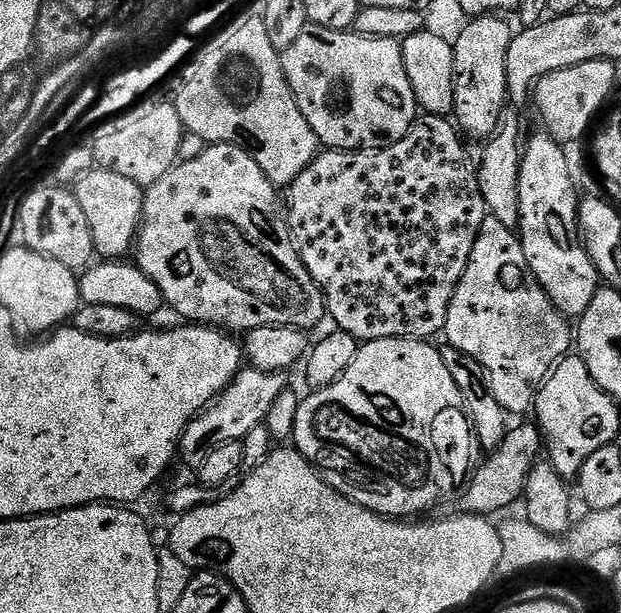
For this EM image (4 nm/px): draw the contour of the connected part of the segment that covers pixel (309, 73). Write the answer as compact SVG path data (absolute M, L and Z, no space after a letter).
M308 24L307 28L301 31L301 35L297 35L297 40L289 43L289 47L282 50L281 60L283 62L283 74L297 99L297 107L301 107L301 115L305 115L305 119L309 119L309 127L313 127L320 146L327 149L381 149L384 145L392 145L400 141L417 120L417 106L413 87L409 87L409 75L405 75L403 47L399 41L381 39L380 37L366 37L354 31L333 31L320 25Z

